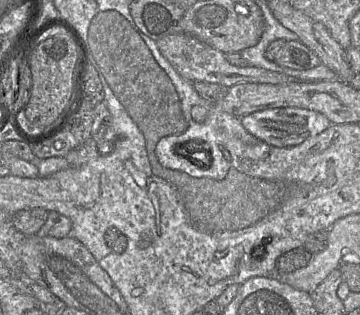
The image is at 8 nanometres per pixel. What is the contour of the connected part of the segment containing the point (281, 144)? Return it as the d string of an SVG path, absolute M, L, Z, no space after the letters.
M298 107L264 109L240 121L252 136L279 148L298 146L331 125L322 113Z

